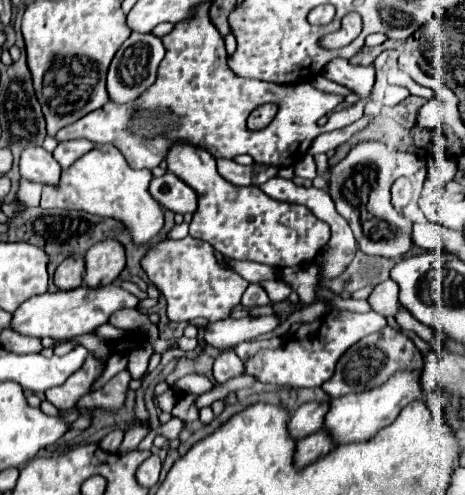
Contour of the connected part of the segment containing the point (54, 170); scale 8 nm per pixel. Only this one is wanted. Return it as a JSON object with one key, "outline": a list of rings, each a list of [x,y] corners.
{"outline":[[[26,146],[20,154],[20,174],[22,178],[40,182],[40,184],[56,184],[60,180],[62,168],[56,164],[50,152],[42,146]]]}

